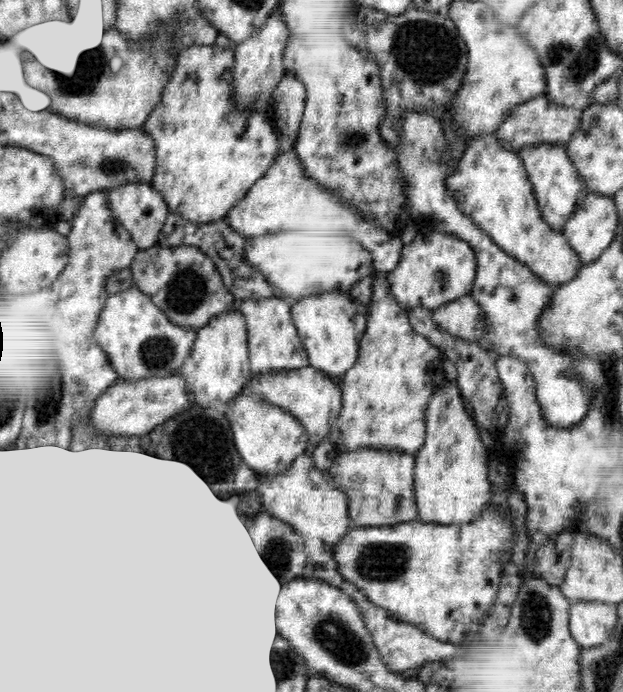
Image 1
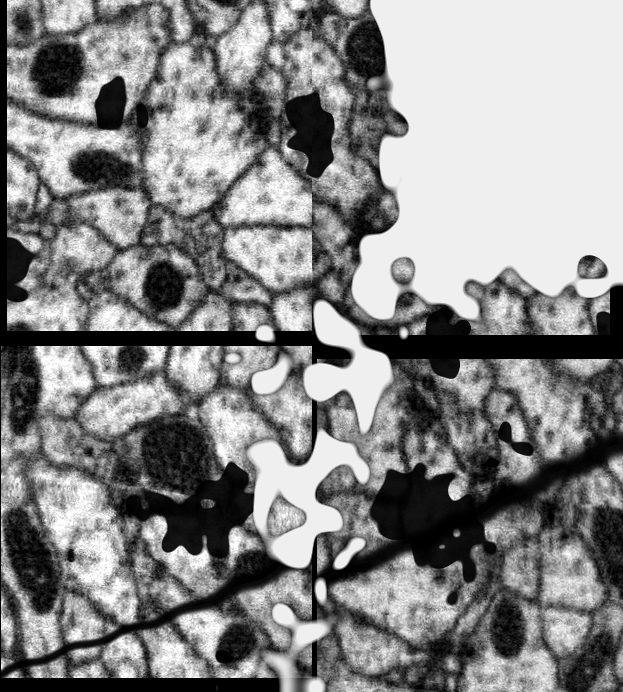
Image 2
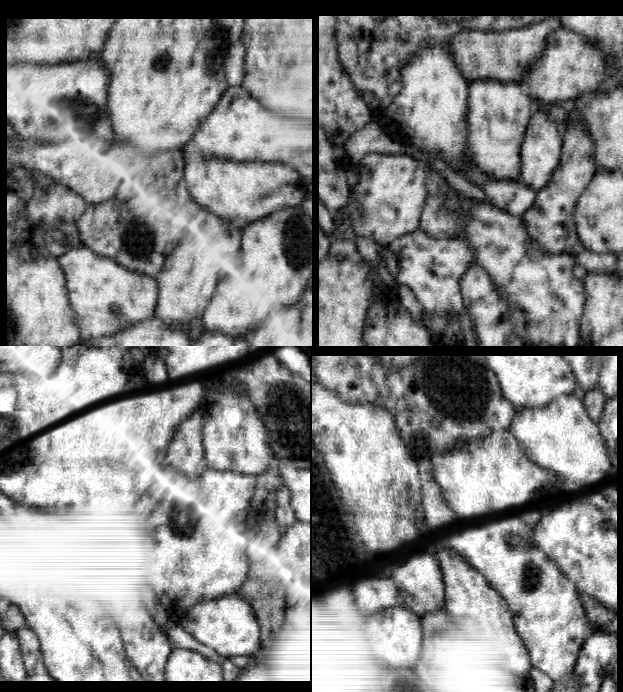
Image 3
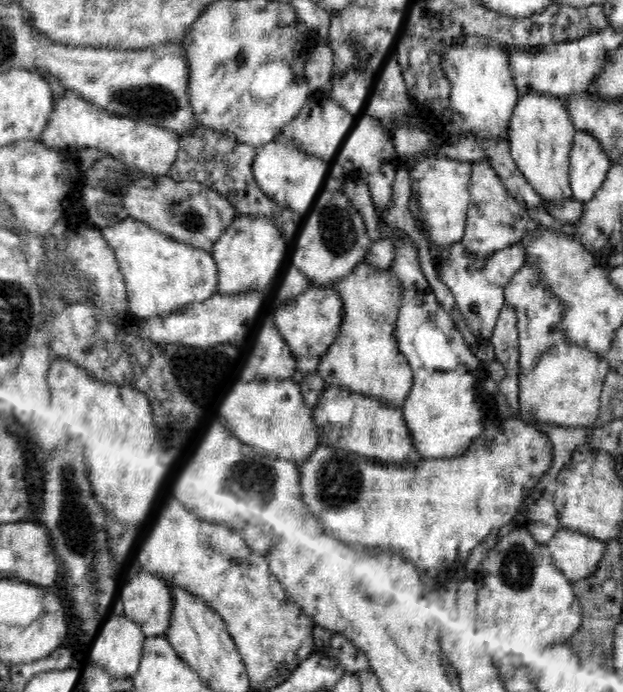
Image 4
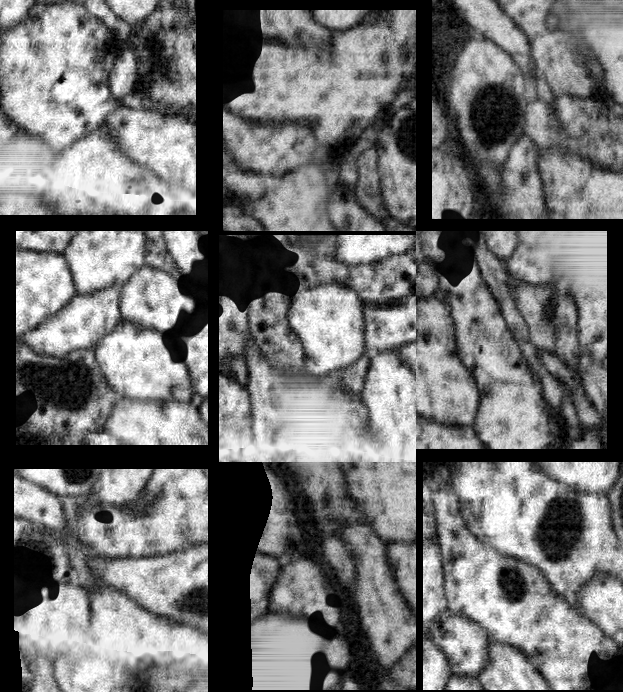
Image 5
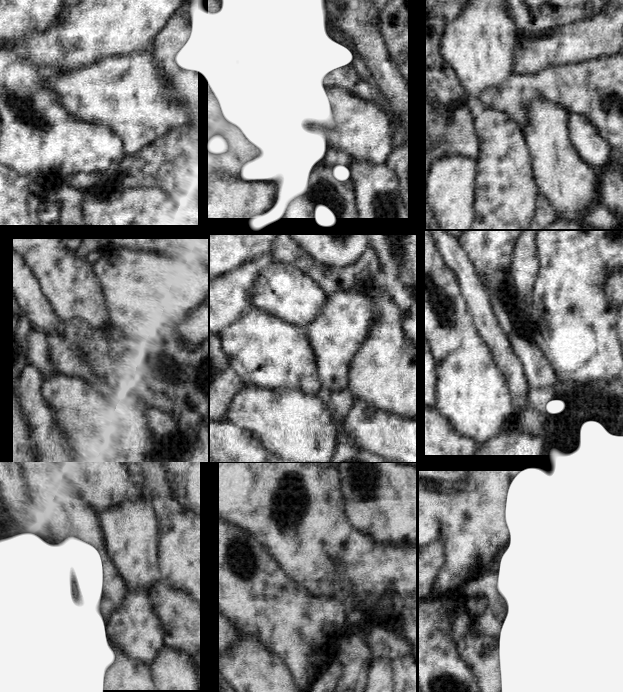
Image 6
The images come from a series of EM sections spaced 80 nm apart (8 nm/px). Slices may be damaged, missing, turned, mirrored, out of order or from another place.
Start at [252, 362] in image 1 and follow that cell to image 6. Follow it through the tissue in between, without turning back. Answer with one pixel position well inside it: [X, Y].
[283, 291]

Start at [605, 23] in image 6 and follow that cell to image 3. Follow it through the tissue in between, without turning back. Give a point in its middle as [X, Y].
[498, 56]

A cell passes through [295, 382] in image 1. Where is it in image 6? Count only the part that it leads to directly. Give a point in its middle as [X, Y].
[347, 320]

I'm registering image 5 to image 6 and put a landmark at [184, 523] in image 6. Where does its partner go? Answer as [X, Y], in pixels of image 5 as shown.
[474, 550]

